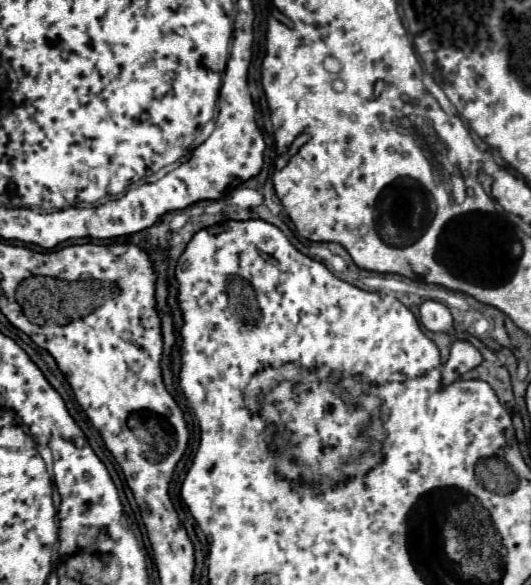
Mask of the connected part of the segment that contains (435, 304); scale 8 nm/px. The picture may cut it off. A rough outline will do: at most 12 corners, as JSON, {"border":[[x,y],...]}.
{"border":[[439,301],[421,305],[419,321],[429,331],[453,327],[449,309]]}

